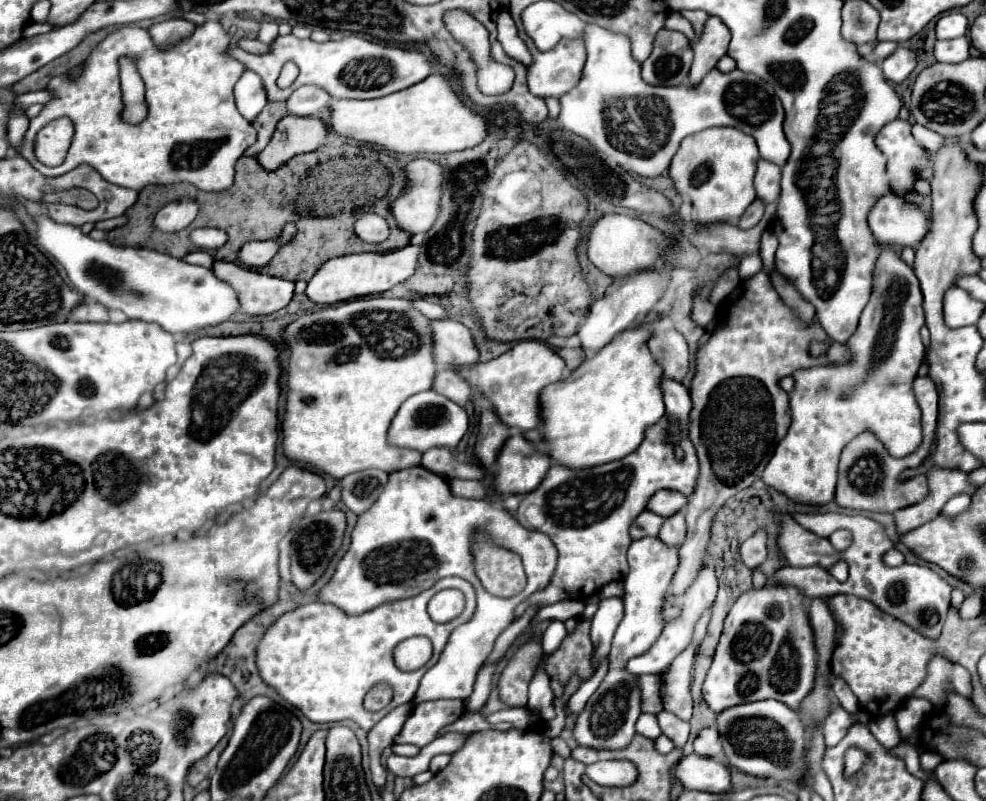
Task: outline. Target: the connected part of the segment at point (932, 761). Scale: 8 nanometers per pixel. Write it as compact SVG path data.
M923 752L919 758L921 758L921 766L923 766L925 770L929 770L929 772L935 770L935 766L937 766L939 762L943 762L943 758L941 758L939 754L933 754L933 752Z

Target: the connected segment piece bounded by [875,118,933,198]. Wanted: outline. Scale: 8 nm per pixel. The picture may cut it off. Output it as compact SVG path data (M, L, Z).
M897 118L897 120L885 124L881 128L881 132L877 134L875 142L877 142L879 150L887 158L887 172L889 172L889 178L891 178L889 184L891 184L893 194L903 198L905 194L915 190L915 182L917 180L927 180L927 182L933 180L933 164L931 164L933 156L915 142L915 138L911 134L911 124L907 120L899 120Z

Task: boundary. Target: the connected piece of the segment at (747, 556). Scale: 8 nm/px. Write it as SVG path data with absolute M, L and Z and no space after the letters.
M763 529L757 530L740 548L741 559L747 567L755 569L767 558L767 534Z

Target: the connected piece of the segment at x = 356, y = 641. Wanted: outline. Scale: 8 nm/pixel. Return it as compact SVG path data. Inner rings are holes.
M443 578L419 596L401 602L389 602L377 610L357 616L345 614L333 604L313 602L283 614L273 626L269 626L261 644L257 646L257 666L263 674L263 680L273 686L287 702L297 706L311 722L339 722L349 718L363 730L371 730L393 708L413 700L421 676L437 662L443 646L449 640L449 634L457 626L469 622L473 614L475 590L463 578ZM443 588L459 588L465 594L467 604L459 618L447 624L437 624L427 614L427 602ZM411 636L427 636L433 642L433 656L423 668L415 672L403 672L393 662L393 650L399 642ZM379 682L393 686L393 702L385 710L367 712L363 708L363 698Z

